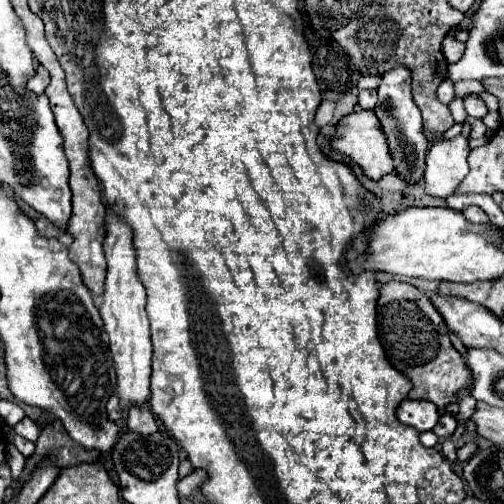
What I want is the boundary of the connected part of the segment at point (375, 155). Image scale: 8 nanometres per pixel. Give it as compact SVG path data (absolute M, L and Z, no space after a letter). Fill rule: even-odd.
M353 111L349 115L345 115L339 123L337 123L337 131L335 135L331 137L331 147L337 151L337 153L343 153L347 157L351 157L353 163L357 163L361 167L361 171L377 181L381 179L383 175L391 173L393 171L393 161L389 157L389 149L385 149L385 135L381 133L381 125L375 117L373 111Z

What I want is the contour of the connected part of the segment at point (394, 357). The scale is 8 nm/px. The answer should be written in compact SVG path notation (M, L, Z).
M401 281L381 285L377 299L377 333L387 361L413 383L409 391L411 399L429 399L439 409L445 409L449 403L457 403L461 389L471 389L471 369L463 355L451 345L441 313L429 301L429 295L421 293L417 287Z

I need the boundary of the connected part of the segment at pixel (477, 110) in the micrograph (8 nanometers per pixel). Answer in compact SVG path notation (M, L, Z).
M465 97L465 111L467 111L467 115L481 119L487 113L487 107L479 97Z

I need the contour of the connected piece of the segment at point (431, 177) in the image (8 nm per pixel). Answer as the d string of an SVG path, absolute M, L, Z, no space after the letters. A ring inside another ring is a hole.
M463 135L437 139L427 151L427 169L423 179L425 191L433 197L453 195L457 185L467 175L469 153L469 141Z

